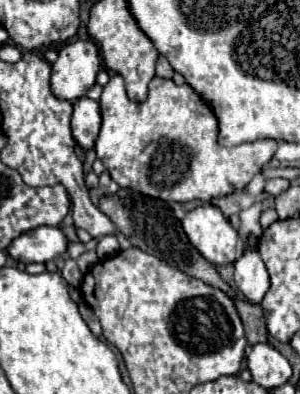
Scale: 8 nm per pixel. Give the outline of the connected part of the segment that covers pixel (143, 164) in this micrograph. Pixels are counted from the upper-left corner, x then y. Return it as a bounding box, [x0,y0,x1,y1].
[95,74,277,202]

